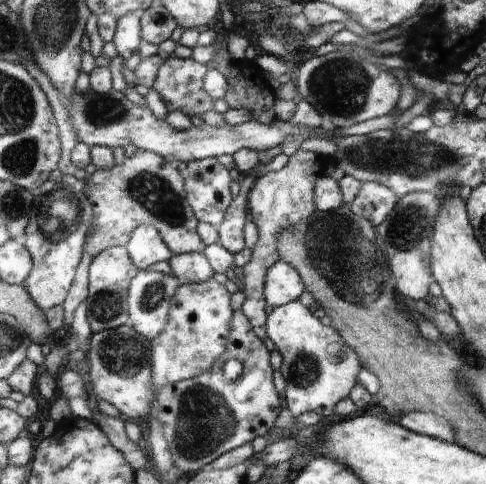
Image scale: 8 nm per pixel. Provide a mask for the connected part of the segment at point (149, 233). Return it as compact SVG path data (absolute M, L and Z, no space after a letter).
M152 224L138 225L128 243L132 258L140 269L146 270L158 262L168 262L175 257L174 251L164 240L163 234Z

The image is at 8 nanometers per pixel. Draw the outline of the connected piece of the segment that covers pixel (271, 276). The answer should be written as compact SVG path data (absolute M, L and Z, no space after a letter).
M279 259L268 270L266 285L267 303L273 307L288 304L290 300L296 300L304 292L302 276L287 262Z

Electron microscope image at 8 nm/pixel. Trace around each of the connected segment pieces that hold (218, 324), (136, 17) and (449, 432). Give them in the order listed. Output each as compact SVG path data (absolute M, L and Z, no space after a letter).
M216 279L204 283L182 284L178 294L172 300L170 320L166 330L158 336L156 342L156 356L152 354L154 362L154 376L158 394L162 392L164 384L179 383L186 378L194 378L206 370L212 370L220 356L228 350L228 342L232 336L232 293L226 286Z
M130 12L119 19L119 27L115 36L115 45L119 54L130 60L136 50L145 42L139 13Z
M411 411L400 416L399 424L418 434L455 442L455 430L442 416L432 412Z

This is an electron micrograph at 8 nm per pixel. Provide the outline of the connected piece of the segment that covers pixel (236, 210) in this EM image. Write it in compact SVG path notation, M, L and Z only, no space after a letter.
M247 180L241 184L238 196L232 201L231 209L227 212L224 224L219 228L222 243L232 254L244 249L244 234L242 228L246 224L246 197L249 193Z

